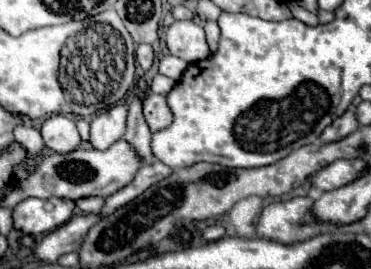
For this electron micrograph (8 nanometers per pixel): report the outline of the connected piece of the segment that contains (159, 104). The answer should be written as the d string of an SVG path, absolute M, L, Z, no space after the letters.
M148 94L144 100L144 118L152 132L164 130L172 124L172 110L166 102L166 94Z

